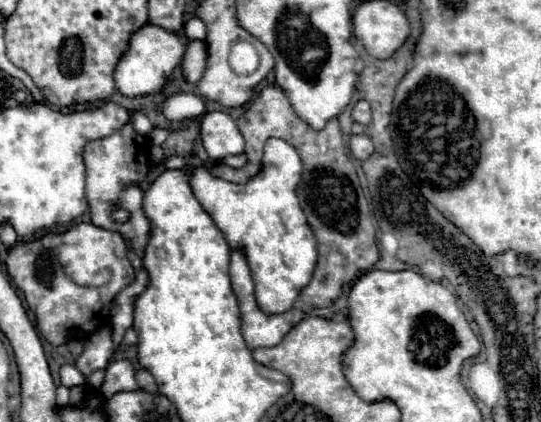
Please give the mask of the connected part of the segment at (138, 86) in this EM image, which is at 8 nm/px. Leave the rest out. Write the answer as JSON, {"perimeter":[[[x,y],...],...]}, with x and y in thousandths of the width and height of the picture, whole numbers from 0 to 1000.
{"perimeter":[[[277,55],[266,59],[259,73],[244,83],[237,121],[226,130],[222,149],[214,154],[214,168],[211,168],[214,211],[229,230],[266,230],[266,225],[292,220],[303,206],[303,197],[318,182],[322,164],[333,154],[340,116],[344,111],[336,107],[333,83],[311,78],[299,64],[285,64]]]}

